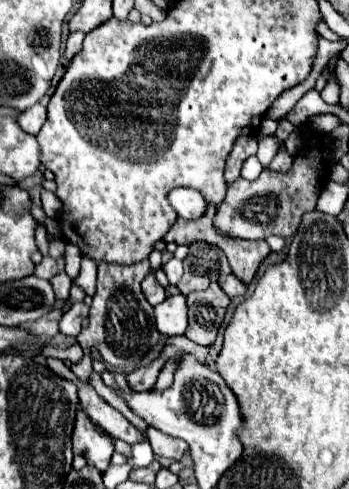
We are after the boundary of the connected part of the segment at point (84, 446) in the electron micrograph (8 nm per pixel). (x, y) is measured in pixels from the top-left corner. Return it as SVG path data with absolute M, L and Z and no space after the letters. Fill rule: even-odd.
M78 411L78 415L76 415L72 445L74 445L74 453L82 455L88 465L98 467L102 473L108 469L110 457L114 453L114 445L112 445L110 437L100 435L96 431L94 423L88 419L88 415L84 411Z

